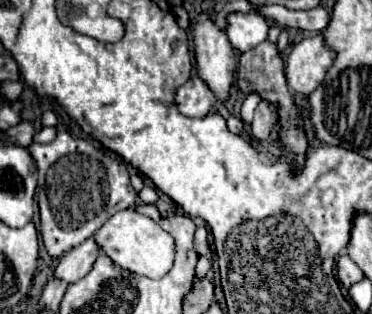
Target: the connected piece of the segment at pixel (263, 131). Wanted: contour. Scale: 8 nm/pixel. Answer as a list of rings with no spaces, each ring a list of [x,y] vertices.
[[[262,100],[254,112],[254,120],[252,120],[252,134],[258,138],[258,140],[266,140],[272,126],[276,124],[276,118],[274,118],[274,112],[270,108],[270,104],[266,100]]]

